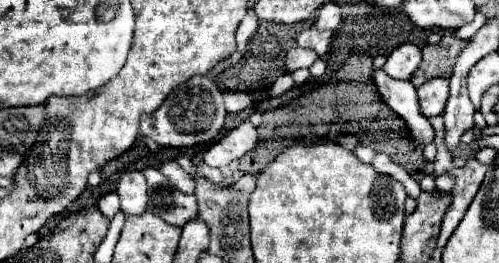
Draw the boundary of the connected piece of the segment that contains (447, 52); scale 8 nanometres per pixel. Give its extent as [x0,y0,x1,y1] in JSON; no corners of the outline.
[411,35,467,87]

